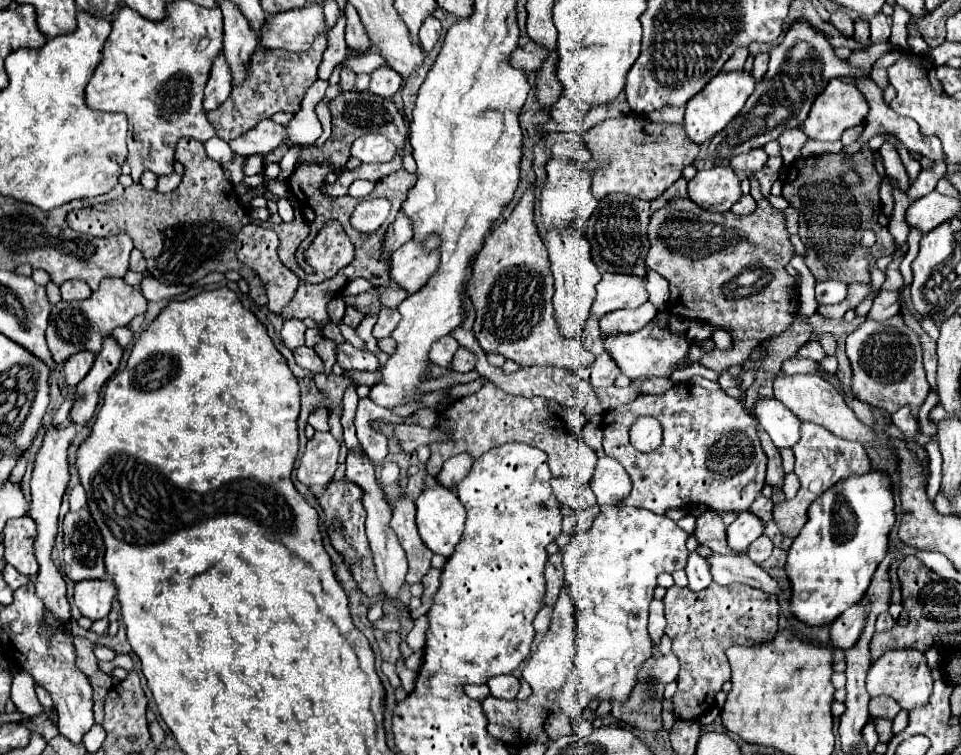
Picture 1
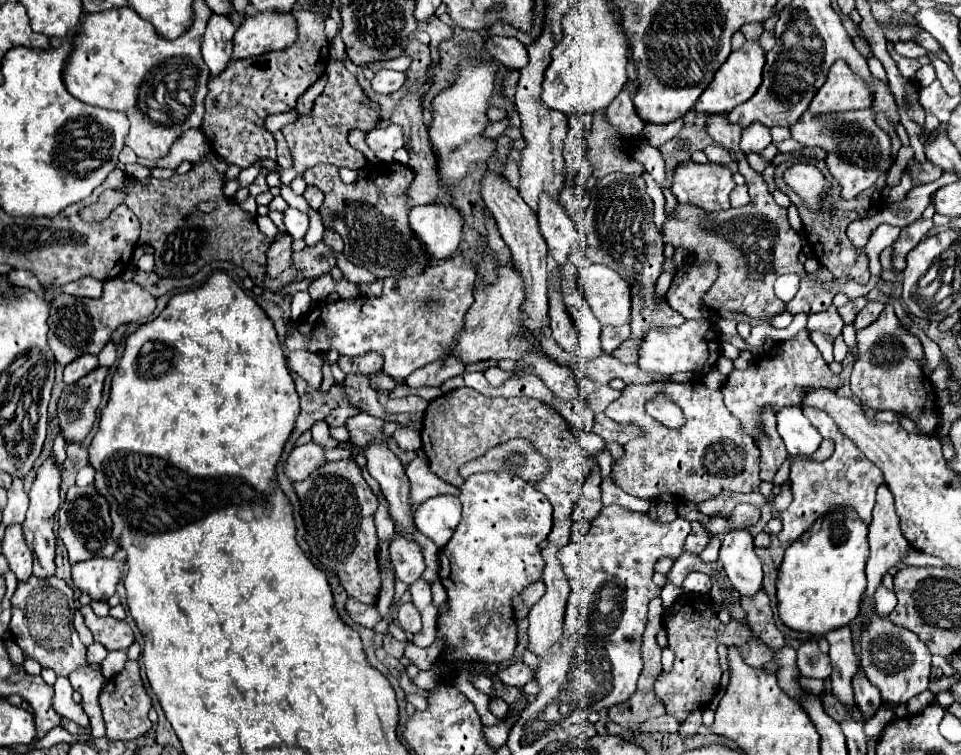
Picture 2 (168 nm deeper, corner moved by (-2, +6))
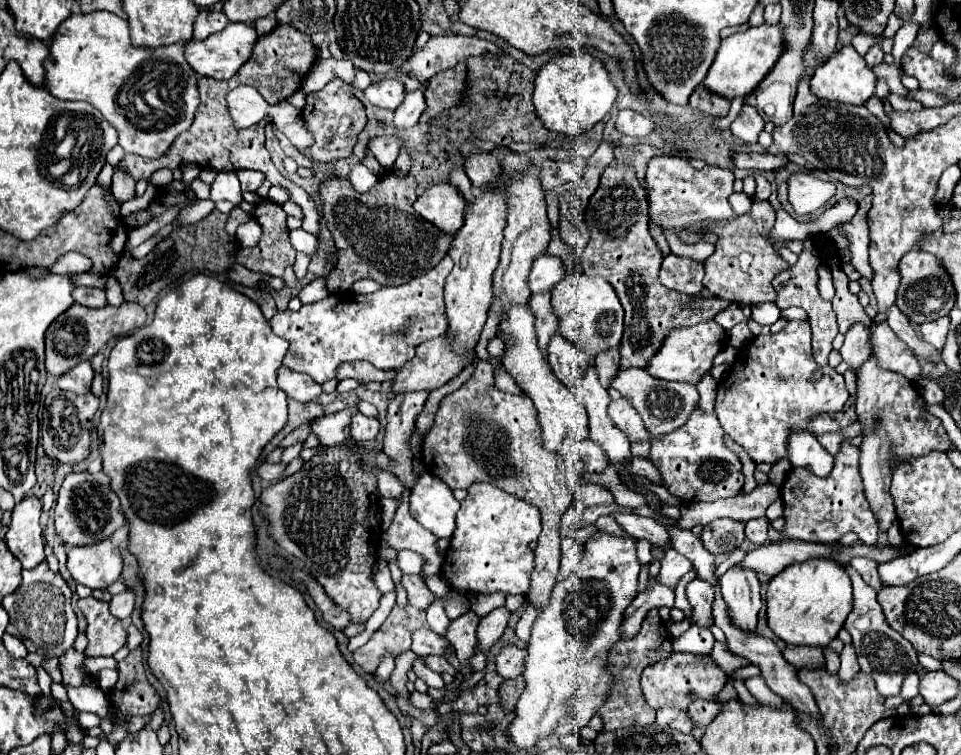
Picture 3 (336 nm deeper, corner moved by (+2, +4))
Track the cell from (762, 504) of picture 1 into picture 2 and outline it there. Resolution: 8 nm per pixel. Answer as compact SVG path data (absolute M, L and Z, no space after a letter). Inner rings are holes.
M736 504L734 510L728 516L730 526L726 532L732 532L734 528L752 528L760 520L760 510L752 504Z

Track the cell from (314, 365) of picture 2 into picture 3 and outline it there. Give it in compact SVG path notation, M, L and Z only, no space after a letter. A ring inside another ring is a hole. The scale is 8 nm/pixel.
M286 366L278 370L278 386L288 394L288 398L296 398L300 402L312 402L322 394L322 384L312 382L308 374L290 370Z

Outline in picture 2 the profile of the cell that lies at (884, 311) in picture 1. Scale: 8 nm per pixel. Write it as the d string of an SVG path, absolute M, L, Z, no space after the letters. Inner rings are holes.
M868 302L868 304L858 312L858 316L856 316L856 320L854 320L854 328L860 330L860 328L870 326L870 324L880 316L882 310L884 310L884 304L882 304L882 302Z

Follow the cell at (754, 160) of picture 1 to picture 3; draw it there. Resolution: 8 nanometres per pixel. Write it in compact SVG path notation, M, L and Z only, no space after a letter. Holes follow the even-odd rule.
M744 106L740 116L732 122L732 134L736 138L740 138L744 144L756 144L760 132L764 130L764 120L760 118L760 114L756 114L756 110Z

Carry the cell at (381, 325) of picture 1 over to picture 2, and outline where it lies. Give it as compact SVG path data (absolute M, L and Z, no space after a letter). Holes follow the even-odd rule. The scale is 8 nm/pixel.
M450 256L448 260L440 260L432 266L428 266L422 274L416 274L416 276L410 276L410 278L386 278L384 280L384 288L382 288L382 296L380 298L350 298L350 300L336 300L336 302L316 302L314 308L304 316L300 318L298 322L292 322L286 330L286 342L284 346L288 350L306 350L306 352L316 352L316 354L324 354L328 350L336 350L340 356L360 356L360 354L366 354L366 352L378 352L382 358L384 358L384 372L388 376L392 376L394 380L404 380L408 374L412 374L414 370L438 360L440 356L446 356L446 352L454 346L454 336L456 332L462 328L462 322L464 322L464 314L466 310L470 308L470 304L474 302L472 298L472 288L474 288L474 280L476 280L476 272L472 268L472 262L470 258L464 258L464 256Z

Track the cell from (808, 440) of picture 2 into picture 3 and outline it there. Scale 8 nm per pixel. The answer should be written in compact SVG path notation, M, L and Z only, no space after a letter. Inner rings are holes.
M792 430L788 438L788 458L794 468L810 468L816 476L828 476L832 470L832 454L828 454L818 438L808 430Z

